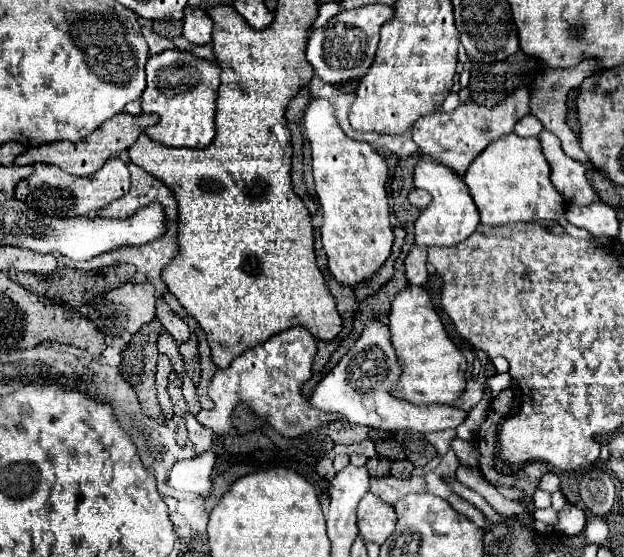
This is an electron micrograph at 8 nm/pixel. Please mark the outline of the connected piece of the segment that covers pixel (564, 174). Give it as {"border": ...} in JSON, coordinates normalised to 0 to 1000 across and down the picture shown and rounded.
{"border":[[[869,233],[862,251],[865,251],[869,273],[885,302],[881,323],[885,323],[888,338],[904,352],[904,359],[910,366],[923,366],[923,370],[946,370],[946,366],[962,363],[946,323],[939,320],[936,298],[904,276],[897,251],[888,241],[881,241],[878,233]]]}

